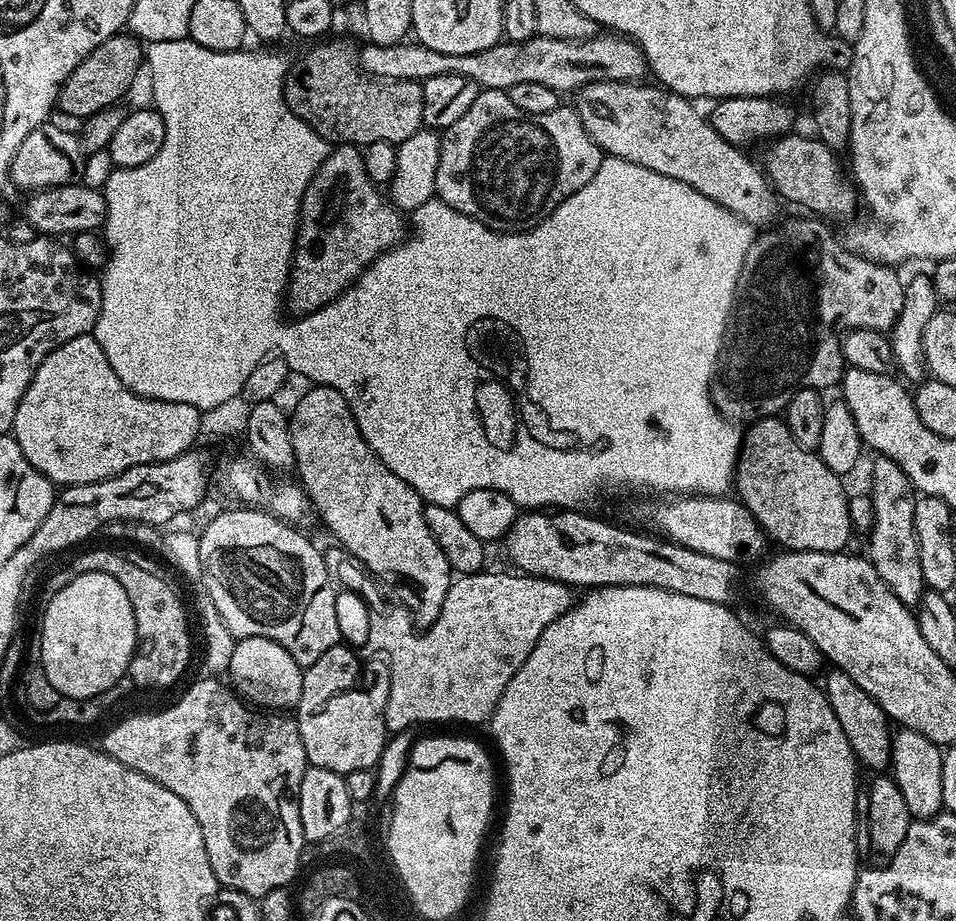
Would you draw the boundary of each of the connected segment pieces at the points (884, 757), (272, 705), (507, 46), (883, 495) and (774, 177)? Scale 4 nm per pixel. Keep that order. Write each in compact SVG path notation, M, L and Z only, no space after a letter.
M835 666L827 670L828 677L825 678L824 684L822 683L822 691L828 697L830 710L834 710L834 718L838 718L838 726L842 726L842 734L846 734L851 755L855 756L863 767L865 764L868 768L880 768L876 770L887 769L892 754L893 738L893 733L888 732L888 717L880 709L878 702L874 702L874 698L870 698L870 694L866 694L866 690L862 690L862 686L854 682L854 678L850 678L850 674Z
M246 636L237 639L226 676L231 687L249 705L260 710L292 710L302 698L304 669L290 658L288 651L270 638Z
M597 34L587 40L564 40L561 36L534 35L517 44L501 42L486 50L478 50L474 54L438 54L438 50L430 50L419 42L405 42L394 46L378 46L365 43L358 52L358 63L367 76L375 76L378 80L419 80L438 78L438 74L458 74L462 78L470 78L481 90L493 88L507 92L510 86L519 86L522 82L539 82L541 86L550 86L550 90L561 94L575 94L580 89L594 82L640 82L648 72L648 63L644 51L619 34Z
M873 459L873 486L870 493L873 502L873 524L867 533L867 559L871 560L878 578L890 586L890 594L898 598L907 608L915 609L926 590L922 578L922 562L918 562L918 542L914 534L914 506L917 491L912 487L910 478L893 460Z
M789 134L769 143L762 159L762 171L768 178L777 197L789 200L800 208L809 208L809 213L820 218L848 216L858 208L858 192L853 181L840 169L837 153L821 140L808 136Z

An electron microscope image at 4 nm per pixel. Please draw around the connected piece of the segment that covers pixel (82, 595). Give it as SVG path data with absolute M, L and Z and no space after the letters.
M86 573L67 583L58 594L43 605L44 621L40 624L40 659L51 685L63 697L86 700L110 690L128 670L132 653L136 650L136 626L134 610L126 591L110 574Z

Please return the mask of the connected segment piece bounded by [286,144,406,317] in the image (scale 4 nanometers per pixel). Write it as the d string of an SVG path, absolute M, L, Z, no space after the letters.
M355 144L333 147L326 162L322 162L320 169L312 175L300 203L300 223L296 230L296 247L290 256L290 283L286 289L287 307L289 304L297 317L308 316L339 298L355 284L365 268L405 239L405 217L390 203L389 197L380 192L383 191L366 170L363 151Z

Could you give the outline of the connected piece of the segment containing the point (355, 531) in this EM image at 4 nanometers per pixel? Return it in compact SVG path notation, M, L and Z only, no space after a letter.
M312 386L309 389L290 408L288 425L294 442L294 472L300 475L298 483L308 496L311 511L320 515L321 522L332 531L336 539L333 541L339 547L358 558L358 562L381 585L389 584L392 587L393 594L397 596L395 599L408 609L413 625L426 629L438 618L454 573L450 562L446 562L446 554L442 554L442 546L434 542L434 534L430 534L430 526L426 526L425 503L405 480L398 478L398 474L394 474L376 457L374 450L370 450L366 438L362 438L358 430L358 422L354 422L354 414L350 414L350 406L346 406L346 398L342 398L336 388Z

